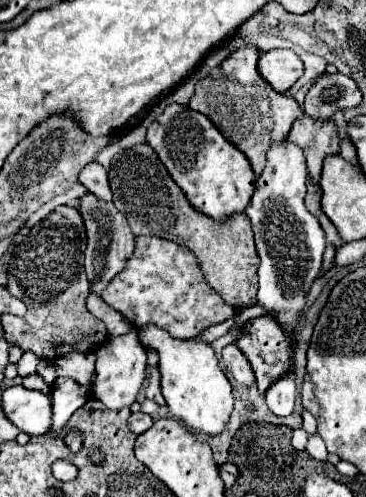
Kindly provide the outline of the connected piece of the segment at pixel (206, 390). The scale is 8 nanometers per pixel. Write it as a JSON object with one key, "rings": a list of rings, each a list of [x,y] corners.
{"rings":[[[142,328],[138,332],[144,346],[154,346],[160,354],[158,366],[162,374],[162,394],[174,420],[188,430],[206,436],[218,436],[224,432],[232,412],[232,386],[226,374],[220,370],[218,358],[210,344],[200,340],[176,340],[160,328]]]}

